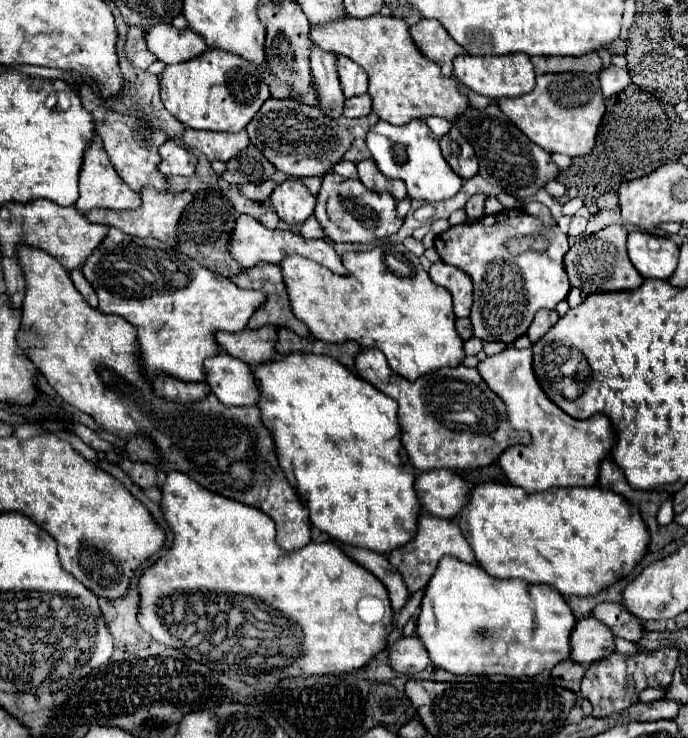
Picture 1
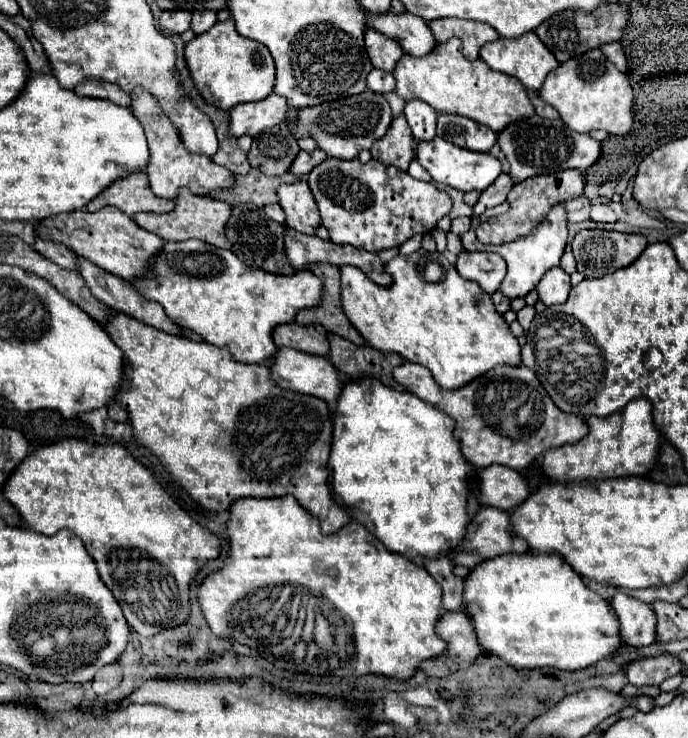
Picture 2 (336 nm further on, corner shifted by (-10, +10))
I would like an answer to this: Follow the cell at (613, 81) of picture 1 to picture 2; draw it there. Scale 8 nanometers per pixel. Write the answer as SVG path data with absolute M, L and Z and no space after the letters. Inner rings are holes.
M614 41L614 43L606 43L600 47L602 53L618 67L618 71L626 71L626 55L622 51L622 45L620 41Z

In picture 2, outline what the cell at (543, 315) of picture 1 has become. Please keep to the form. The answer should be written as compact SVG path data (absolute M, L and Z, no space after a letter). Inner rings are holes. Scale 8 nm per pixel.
M560 267L550 269L550 273L546 273L546 277L542 277L542 281L536 285L536 291L546 307L554 303L564 303L570 293L570 275Z

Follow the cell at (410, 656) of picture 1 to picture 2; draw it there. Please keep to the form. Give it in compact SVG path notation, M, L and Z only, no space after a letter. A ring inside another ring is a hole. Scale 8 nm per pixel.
M444 611L438 621L438 633L448 641L446 655L452 661L468 665L482 655L482 645L478 645L474 625L464 611Z

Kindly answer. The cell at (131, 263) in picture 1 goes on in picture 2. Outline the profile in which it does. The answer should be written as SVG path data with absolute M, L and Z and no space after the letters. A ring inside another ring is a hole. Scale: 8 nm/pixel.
M198 239L188 241L166 241L164 249L152 261L152 277L138 279L132 285L146 297L158 301L166 315L186 329L196 331L206 343L216 347L226 347L236 361L246 363L264 363L270 355L276 353L276 343L272 339L272 329L282 323L296 319L296 313L302 309L312 309L322 301L322 281L310 271L296 271L294 275L274 275L262 269L250 269L244 265L230 249L218 249L214 245L202 243Z

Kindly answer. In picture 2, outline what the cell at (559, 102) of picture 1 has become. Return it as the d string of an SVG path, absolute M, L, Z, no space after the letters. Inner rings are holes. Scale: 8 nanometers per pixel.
M592 49L580 57L562 63L558 69L548 73L542 89L538 91L542 101L550 103L562 117L562 121L580 133L594 129L606 129L612 135L626 135L632 127L632 103L634 93L628 77L620 73L600 49Z

